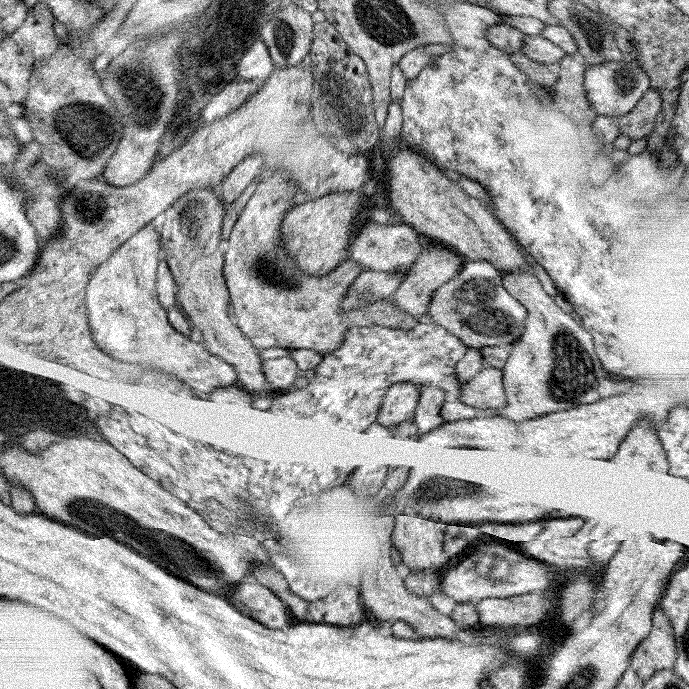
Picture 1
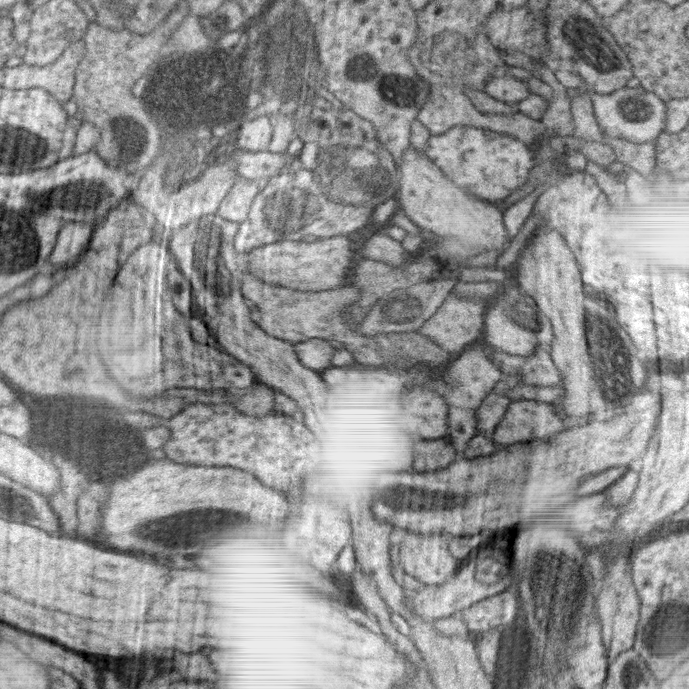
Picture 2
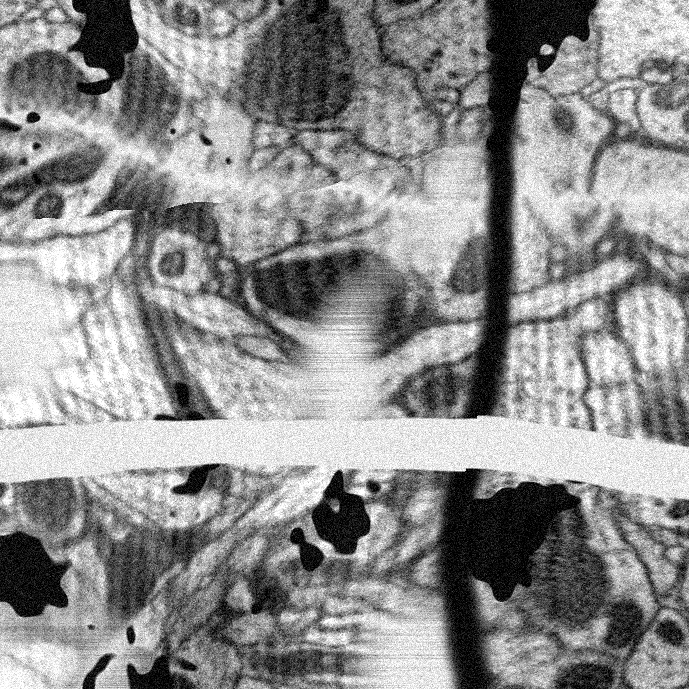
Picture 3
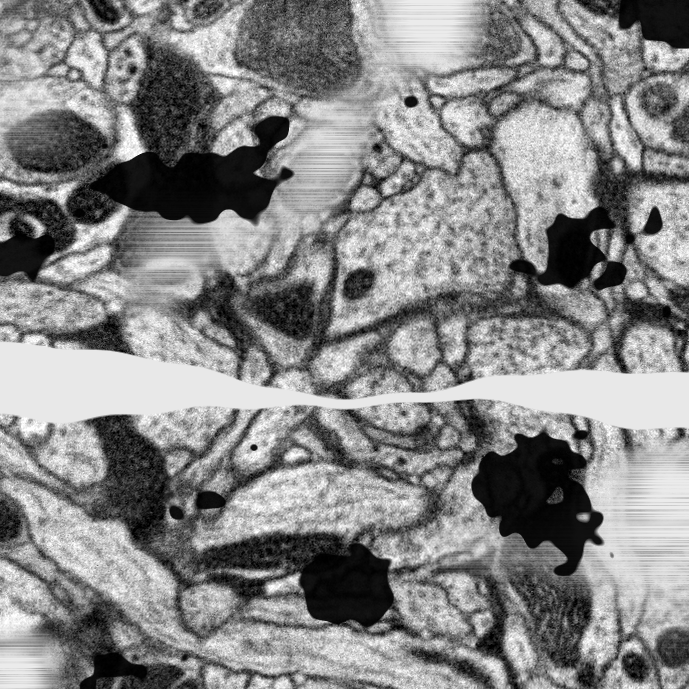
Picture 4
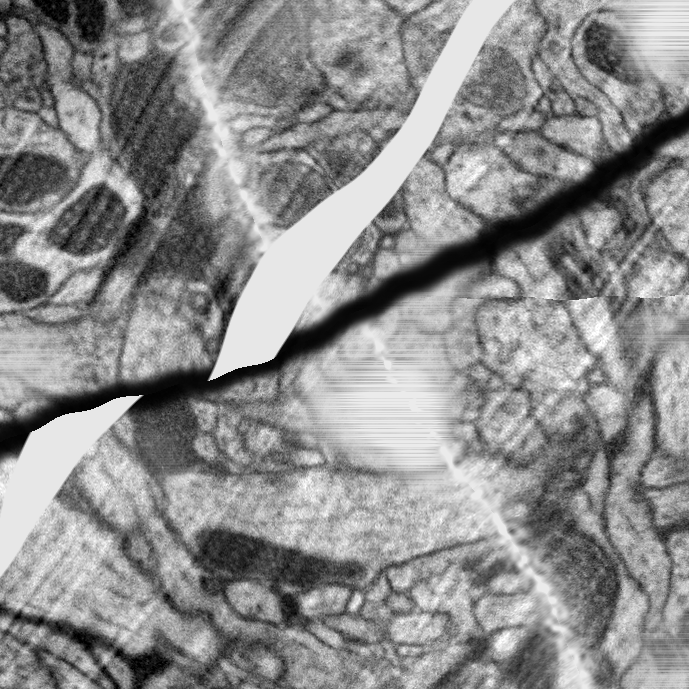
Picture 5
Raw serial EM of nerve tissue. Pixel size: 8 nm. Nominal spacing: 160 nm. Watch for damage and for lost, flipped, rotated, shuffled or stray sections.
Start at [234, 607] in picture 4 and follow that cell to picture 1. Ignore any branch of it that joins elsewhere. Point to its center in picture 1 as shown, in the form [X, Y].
[252, 600]

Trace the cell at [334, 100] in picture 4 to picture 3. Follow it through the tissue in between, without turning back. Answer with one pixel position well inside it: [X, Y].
[330, 145]

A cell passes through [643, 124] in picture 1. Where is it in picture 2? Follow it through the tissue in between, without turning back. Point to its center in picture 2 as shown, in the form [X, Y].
[638, 156]

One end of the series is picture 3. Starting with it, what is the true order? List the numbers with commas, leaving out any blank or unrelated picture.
3, 4, 5, 2, 1

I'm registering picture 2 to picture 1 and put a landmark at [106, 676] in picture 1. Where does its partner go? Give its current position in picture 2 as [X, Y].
[92, 685]

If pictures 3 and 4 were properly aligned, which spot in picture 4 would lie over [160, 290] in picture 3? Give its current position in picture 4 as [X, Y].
[141, 299]

